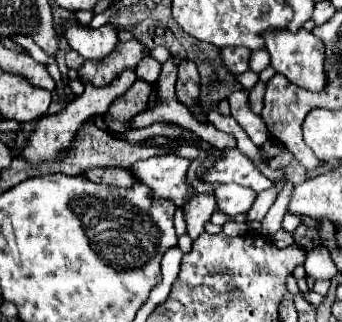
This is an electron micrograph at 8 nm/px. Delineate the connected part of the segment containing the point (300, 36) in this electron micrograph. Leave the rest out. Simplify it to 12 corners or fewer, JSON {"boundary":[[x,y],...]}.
{"boundary":[[310,31],[262,35],[272,67],[310,91],[326,87],[324,45]]}

